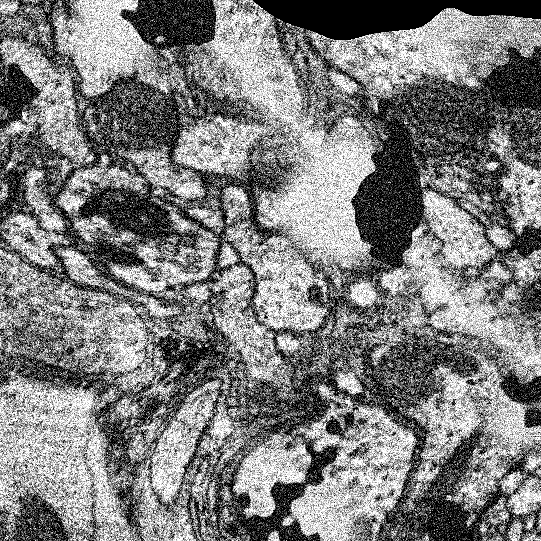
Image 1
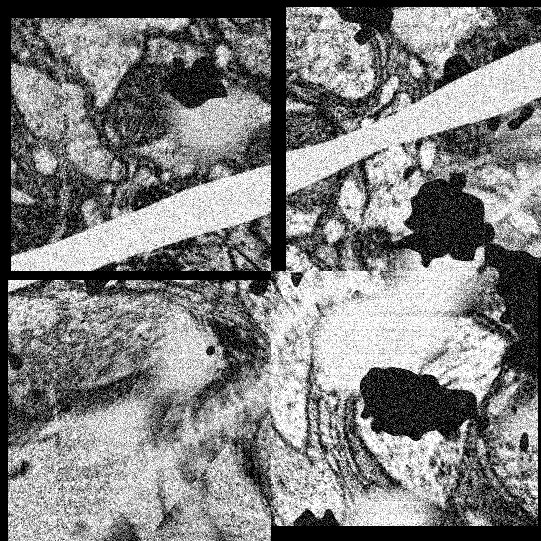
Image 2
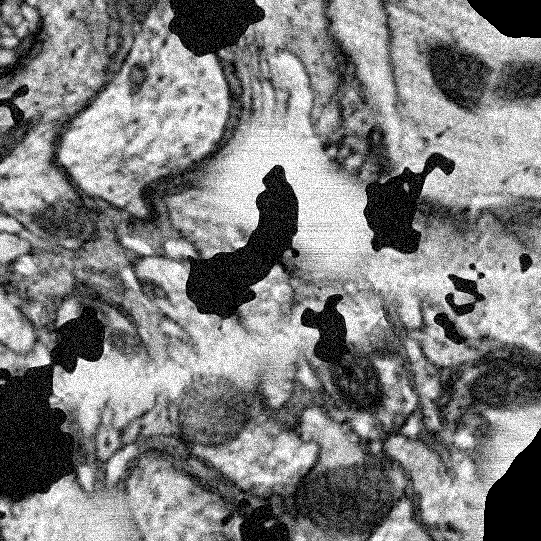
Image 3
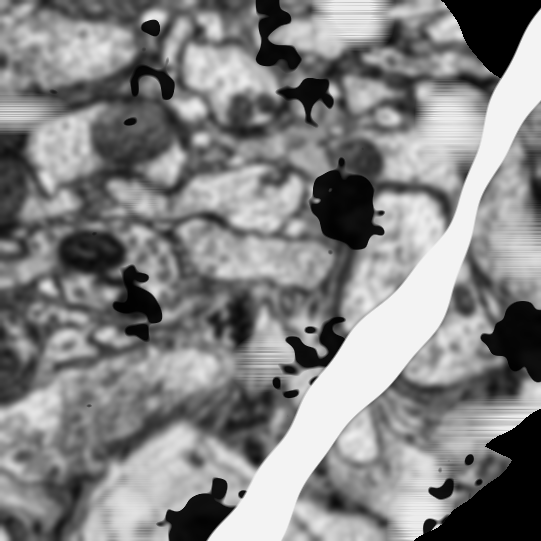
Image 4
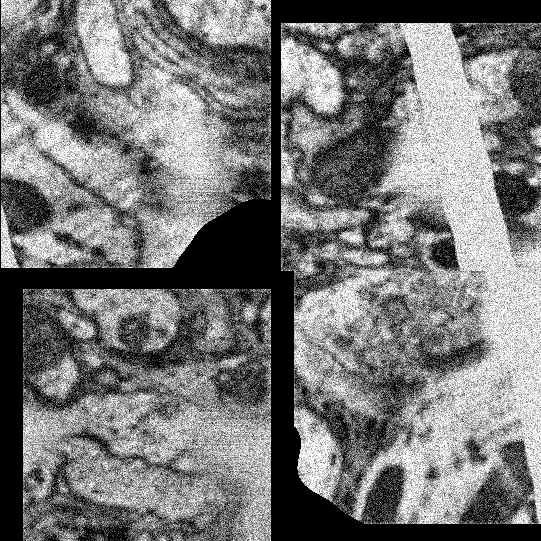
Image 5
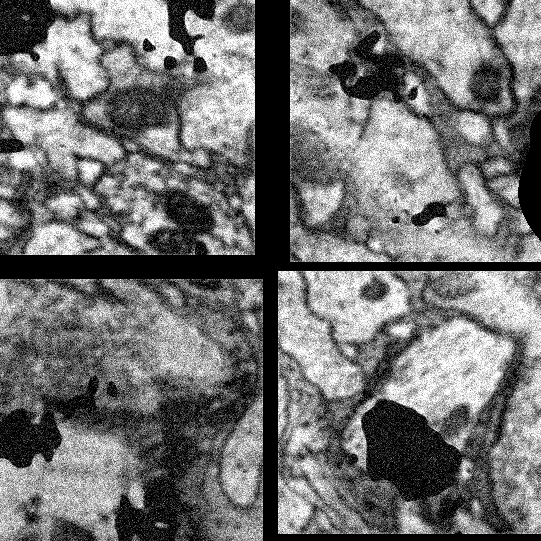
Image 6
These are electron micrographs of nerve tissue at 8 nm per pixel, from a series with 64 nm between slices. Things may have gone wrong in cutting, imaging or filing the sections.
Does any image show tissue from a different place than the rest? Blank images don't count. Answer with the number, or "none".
none

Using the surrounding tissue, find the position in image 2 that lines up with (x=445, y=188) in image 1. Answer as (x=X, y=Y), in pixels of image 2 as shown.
(x=479, y=176)

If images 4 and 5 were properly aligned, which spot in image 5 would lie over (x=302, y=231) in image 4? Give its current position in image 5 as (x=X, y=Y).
(x=189, y=465)

